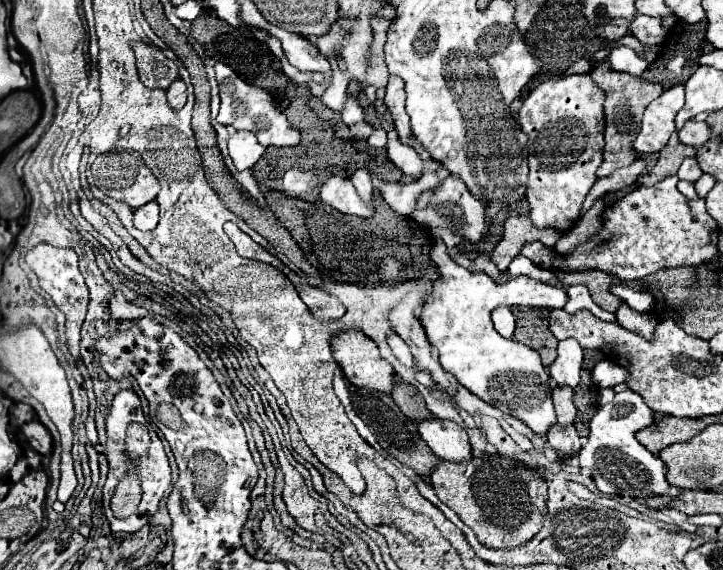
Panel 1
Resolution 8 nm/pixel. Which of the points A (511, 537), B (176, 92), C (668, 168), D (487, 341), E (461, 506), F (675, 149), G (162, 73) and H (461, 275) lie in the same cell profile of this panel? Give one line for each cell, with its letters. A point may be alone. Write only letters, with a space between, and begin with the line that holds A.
A E
B
C F
D H
G

